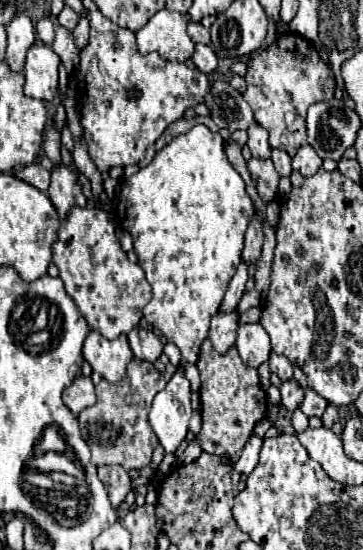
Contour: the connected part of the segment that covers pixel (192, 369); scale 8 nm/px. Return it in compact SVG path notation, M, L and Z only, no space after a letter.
M183 363L181 364L185 370L185 377L190 382L192 392L198 392L201 386L200 374L195 364Z

